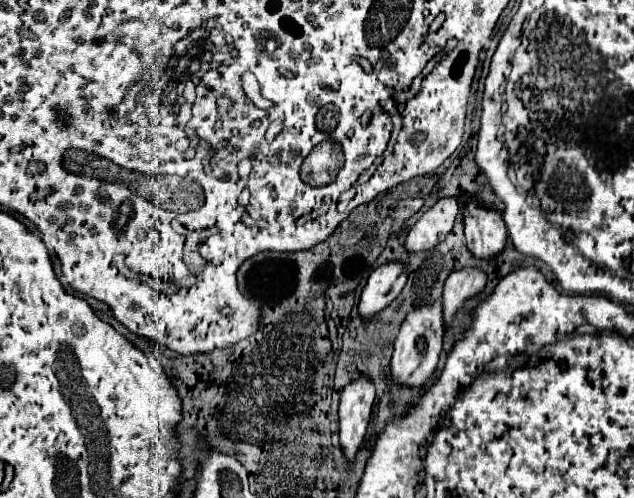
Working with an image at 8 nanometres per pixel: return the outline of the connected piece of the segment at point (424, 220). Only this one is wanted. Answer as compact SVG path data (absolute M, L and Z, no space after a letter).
M452 197L440 199L410 229L410 233L406 237L406 251L420 255L420 253L434 249L452 231L456 213L458 213L456 199L452 199Z

